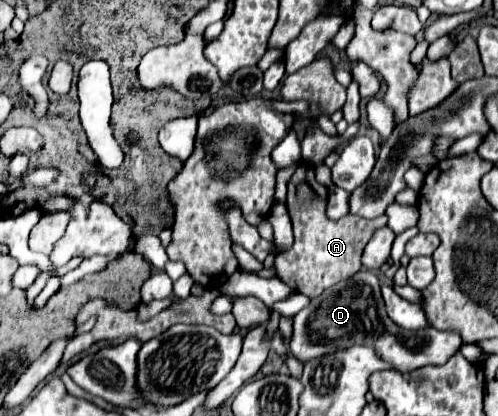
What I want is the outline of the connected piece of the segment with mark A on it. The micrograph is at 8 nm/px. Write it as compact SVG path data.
M295 170L289 180L289 216L295 228L293 250L275 256L275 272L281 282L307 298L317 298L329 286L351 278L361 270L361 254L373 232L387 224L387 216L365 220L357 216L343 216L337 222L327 220L327 190L315 180L313 170Z

